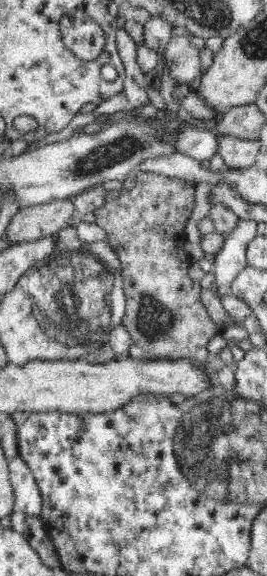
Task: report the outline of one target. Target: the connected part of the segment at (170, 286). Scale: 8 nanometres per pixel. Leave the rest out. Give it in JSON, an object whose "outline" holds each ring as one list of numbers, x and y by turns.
{"outline":[[137,172,135,179,136,185,133,189,122,189,119,191,108,191,105,203,102,207,95,209,96,224,107,232,108,241,111,243,113,250,117,253,121,260,121,273,123,274,124,288,121,289,121,297,125,297,125,315,122,319,122,325,129,331,132,338,132,345,130,347,129,356,132,359,152,359,158,360,193,360,193,364,197,366,205,366,208,361,207,357,207,343,211,341,218,333,218,327,210,320,207,310,201,302,201,284,189,278,189,268,193,265,193,260,189,253,185,250,185,229,192,212,195,208,195,191,194,183,186,184,185,181,179,178,172,178,167,175,159,173]]}

